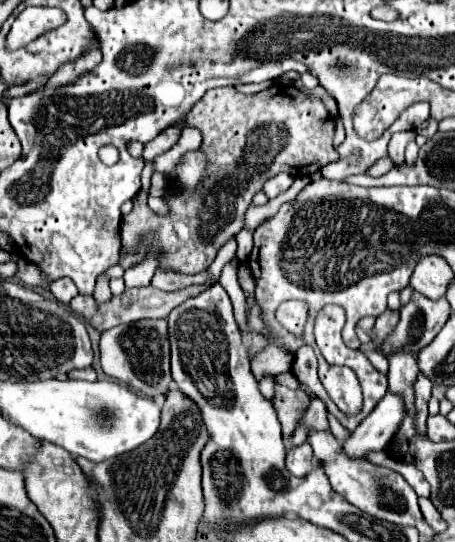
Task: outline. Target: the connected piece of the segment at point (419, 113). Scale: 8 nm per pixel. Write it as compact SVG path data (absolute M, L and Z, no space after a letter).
M418 102L415 103L399 116L394 124L394 132L400 132L400 130L416 130L416 126L420 122L424 122L426 118L430 117L430 105L427 102Z

